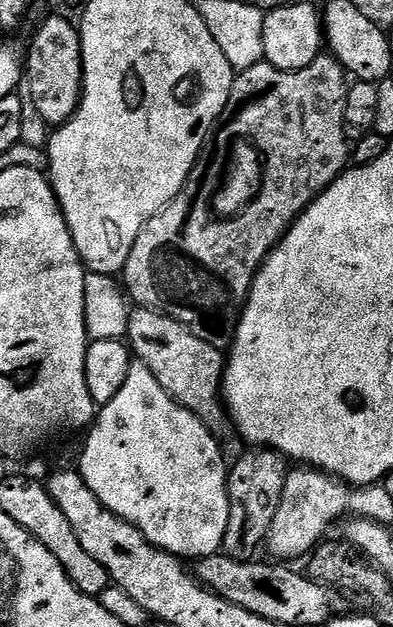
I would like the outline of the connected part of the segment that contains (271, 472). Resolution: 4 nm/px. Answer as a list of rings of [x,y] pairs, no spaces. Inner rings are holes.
[[[252,447],[247,451],[236,462],[231,462],[228,471],[230,519],[226,523],[223,552],[239,561],[255,558],[267,542],[270,523],[274,523],[274,511],[278,511],[282,487],[286,487],[290,472],[289,458],[276,449]]]

